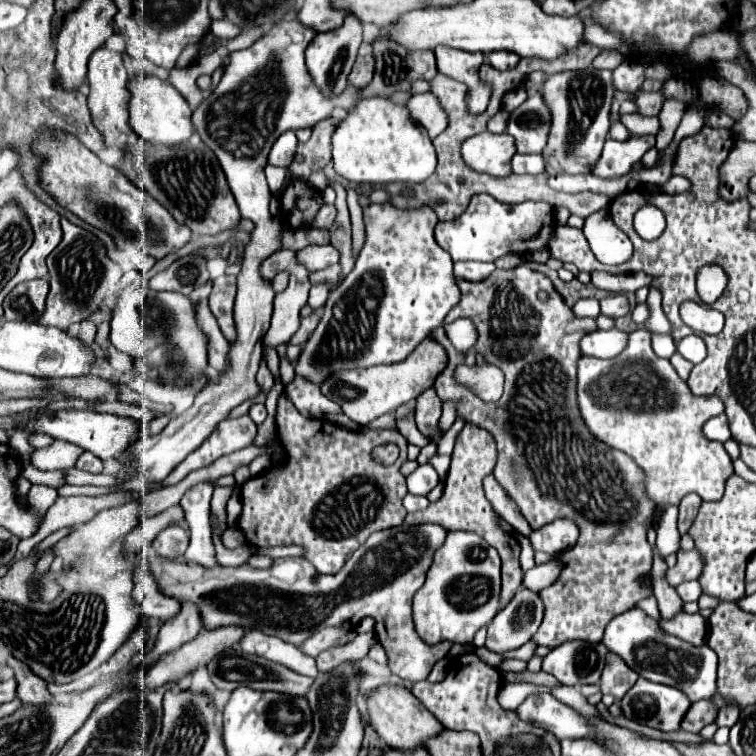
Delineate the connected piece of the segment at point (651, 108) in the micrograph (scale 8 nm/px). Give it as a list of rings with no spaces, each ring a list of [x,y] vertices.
[[[638,90],[638,92],[634,92],[634,102],[638,106],[640,116],[658,116],[658,112],[664,104],[664,94],[662,92]]]

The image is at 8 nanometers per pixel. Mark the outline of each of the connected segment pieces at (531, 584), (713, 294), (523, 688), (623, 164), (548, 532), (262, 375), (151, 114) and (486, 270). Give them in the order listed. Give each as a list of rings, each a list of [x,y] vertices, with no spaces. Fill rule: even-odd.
[[[552,558],[548,564],[538,564],[524,574],[524,588],[540,592],[542,588],[550,586],[558,578],[560,570],[562,570],[562,564],[556,558]]]
[[[710,264],[710,266],[704,266],[702,270],[698,270],[696,290],[698,290],[698,296],[704,304],[716,302],[722,296],[726,284],[728,284],[728,278],[722,272],[722,266]]]
[[[504,684],[500,694],[498,694],[498,702],[502,708],[506,710],[516,710],[526,696],[536,694],[538,690],[542,692],[550,692],[550,688],[546,686],[534,686],[534,684]]]
[[[634,136],[630,140],[618,142],[608,138],[604,144],[604,152],[594,166],[592,174],[600,178],[614,178],[626,174],[632,164],[636,164],[650,148],[654,146],[654,136]]]
[[[568,518],[554,520],[530,534],[532,548],[536,552],[540,550],[550,556],[558,556],[558,554],[570,550],[576,544],[576,540],[578,540],[578,526]]]
[[[264,360],[260,362],[260,370],[258,370],[256,380],[258,380],[260,388],[262,388],[262,394],[266,394],[272,388],[272,384],[274,384],[274,378],[272,378],[272,374],[270,374],[270,370],[268,370],[268,366],[266,366]]]
[[[138,74],[130,84],[128,84],[130,100],[128,100],[128,116],[130,116],[130,126],[138,136],[142,136],[148,142],[154,144],[182,144],[194,134],[192,126],[192,110],[188,102],[182,98],[182,94],[170,84],[164,82],[156,76],[150,74]]]
[[[454,262],[454,276],[462,280],[482,280],[496,270],[494,264],[488,262]]]

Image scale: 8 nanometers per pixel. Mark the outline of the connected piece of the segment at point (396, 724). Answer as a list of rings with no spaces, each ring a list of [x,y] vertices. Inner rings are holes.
[[[384,684],[384,686],[374,688],[372,692],[366,694],[366,706],[368,706],[368,716],[370,716],[372,728],[392,748],[408,750],[408,748],[414,748],[414,746],[422,746],[424,740],[428,740],[430,736],[444,730],[442,724],[404,686]]]

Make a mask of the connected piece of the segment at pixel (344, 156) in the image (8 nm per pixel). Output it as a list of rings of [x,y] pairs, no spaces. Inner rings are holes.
[[[364,98],[348,112],[332,134],[332,162],[338,176],[354,184],[388,184],[388,182],[422,182],[436,168],[436,152],[424,126],[410,118],[406,106],[398,106],[388,98]]]

